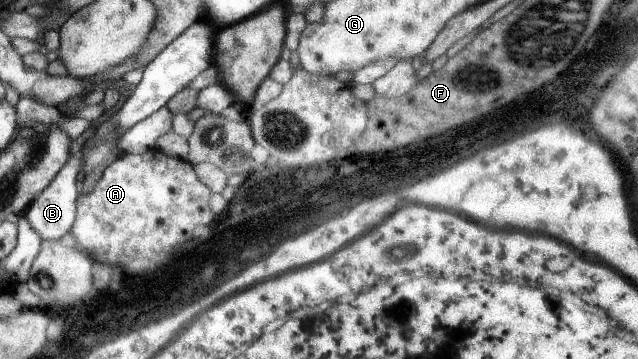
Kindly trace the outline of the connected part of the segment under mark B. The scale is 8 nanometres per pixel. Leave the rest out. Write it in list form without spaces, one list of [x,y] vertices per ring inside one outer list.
[[[82,148],[77,155],[71,155],[71,158],[66,160],[66,163],[59,169],[58,174],[50,180],[50,183],[42,190],[41,194],[37,195],[22,213],[30,227],[39,235],[42,241],[59,240],[73,224],[76,209],[75,199],[78,195],[74,184],[79,178],[81,161]]]

